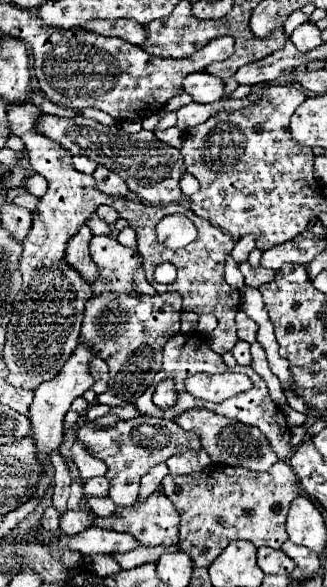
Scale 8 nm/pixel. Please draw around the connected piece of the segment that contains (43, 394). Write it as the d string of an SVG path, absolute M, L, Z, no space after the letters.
M78 345L78 349L74 351L74 357L70 357L70 361L62 367L62 373L58 373L58 377L54 381L46 381L42 383L36 391L34 391L34 403L30 405L28 411L28 419L32 423L32 433L34 433L34 441L38 447L38 459L44 465L44 469L50 463L48 451L58 449L62 443L62 423L64 423L64 415L70 411L70 405L76 397L80 397L84 391L90 389L90 385L94 383L94 379L90 377L86 365L90 363L90 359L94 357L94 353L90 349L86 349L84 345Z

